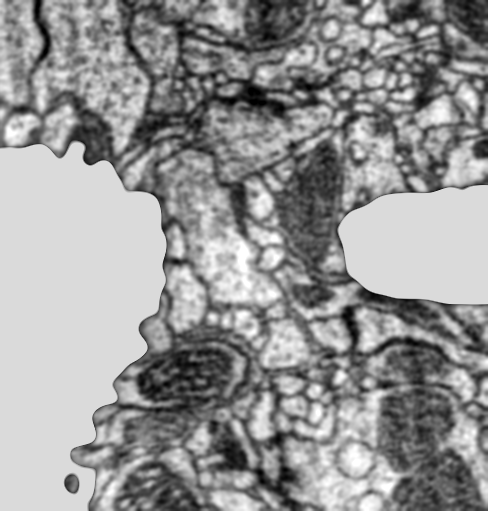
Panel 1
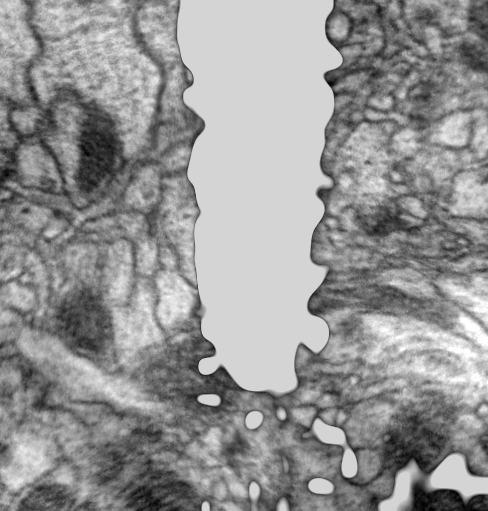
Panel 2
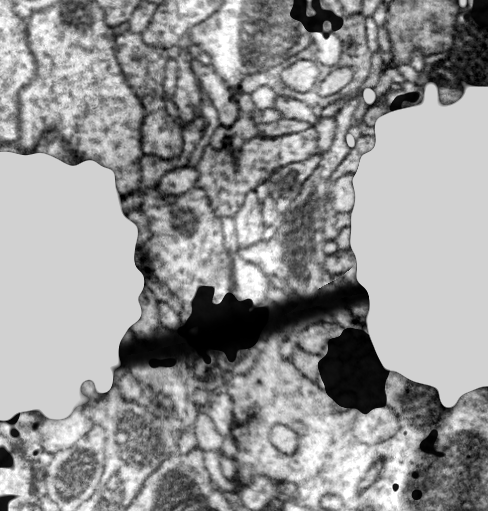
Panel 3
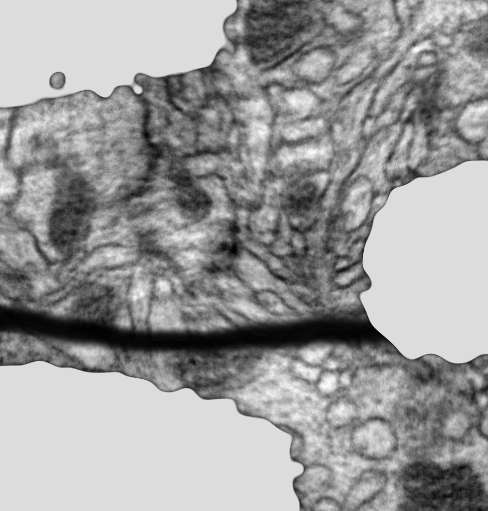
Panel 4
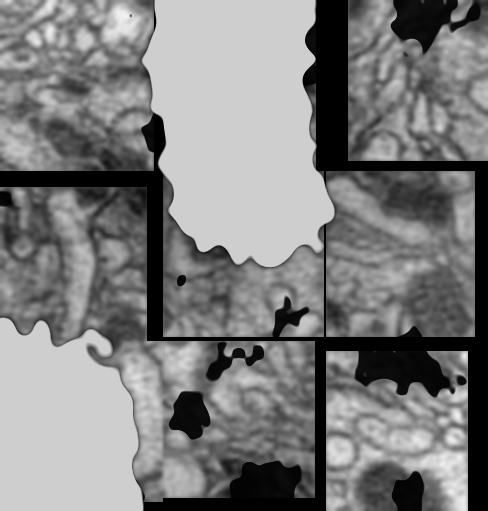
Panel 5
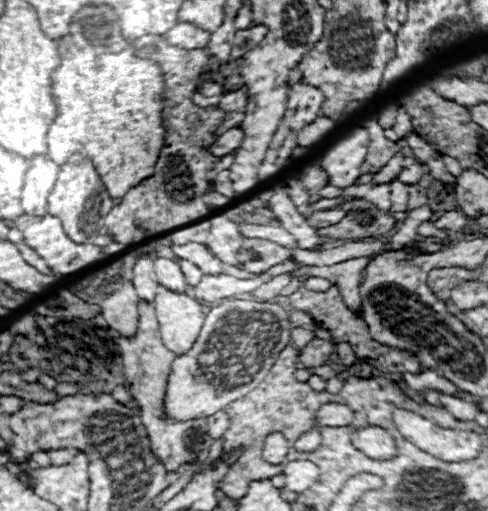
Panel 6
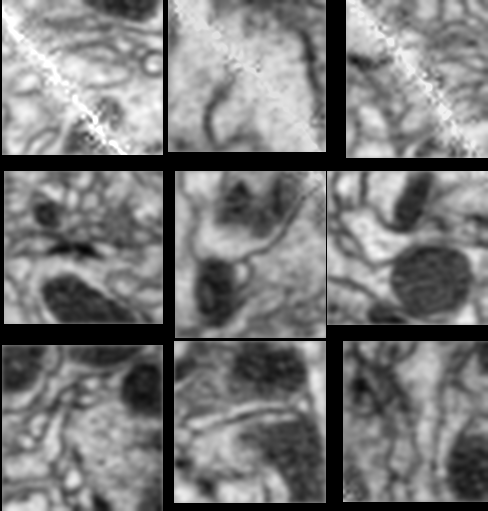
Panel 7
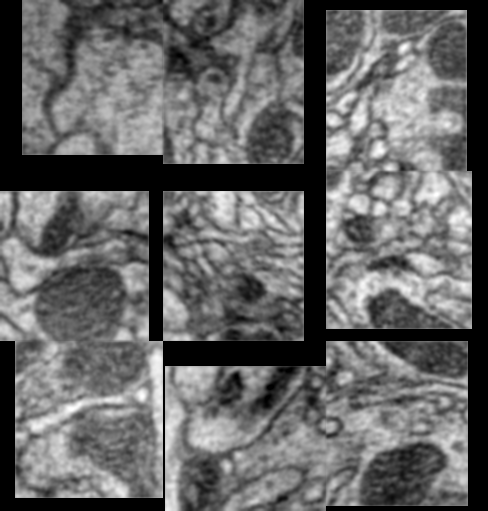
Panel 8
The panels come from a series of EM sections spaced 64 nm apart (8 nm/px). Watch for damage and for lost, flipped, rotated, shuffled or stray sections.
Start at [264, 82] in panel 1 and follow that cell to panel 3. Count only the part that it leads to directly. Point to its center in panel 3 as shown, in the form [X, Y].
[265, 96]

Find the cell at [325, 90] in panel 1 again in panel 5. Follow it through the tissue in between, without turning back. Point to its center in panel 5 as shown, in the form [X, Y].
[112, 254]

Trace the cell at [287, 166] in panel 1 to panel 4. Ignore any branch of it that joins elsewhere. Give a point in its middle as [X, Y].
[285, 231]

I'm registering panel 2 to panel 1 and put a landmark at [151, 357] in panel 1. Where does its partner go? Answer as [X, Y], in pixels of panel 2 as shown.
[142, 348]

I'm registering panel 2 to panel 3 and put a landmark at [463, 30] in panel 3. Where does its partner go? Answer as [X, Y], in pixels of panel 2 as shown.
[481, 13]

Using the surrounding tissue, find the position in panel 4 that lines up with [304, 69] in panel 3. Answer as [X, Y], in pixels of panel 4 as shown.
[320, 57]

